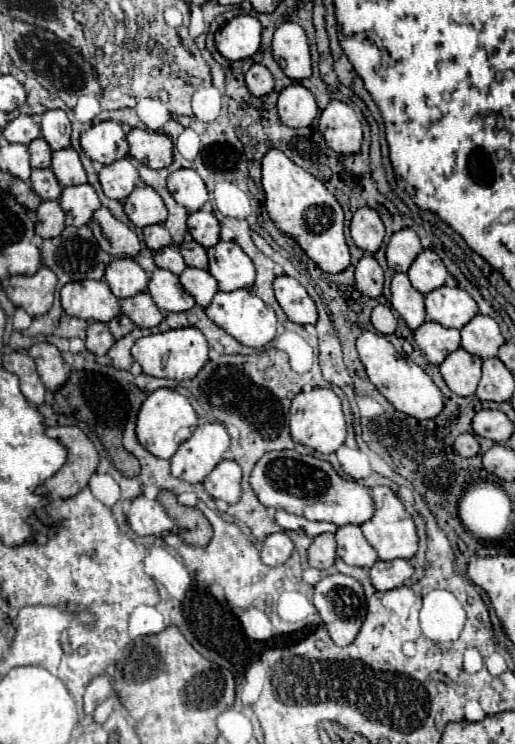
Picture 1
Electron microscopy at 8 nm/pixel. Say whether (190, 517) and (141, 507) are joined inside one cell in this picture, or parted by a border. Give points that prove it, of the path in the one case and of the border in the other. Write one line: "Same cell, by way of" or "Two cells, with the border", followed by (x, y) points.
Two cells, with the border (157, 499), (158, 502), (164, 507), (166, 514), (168, 514), (168, 516), (177, 524), (176, 530)

